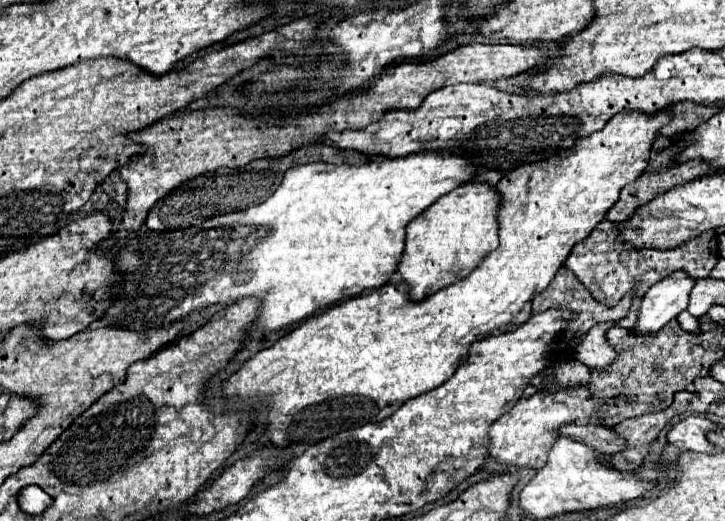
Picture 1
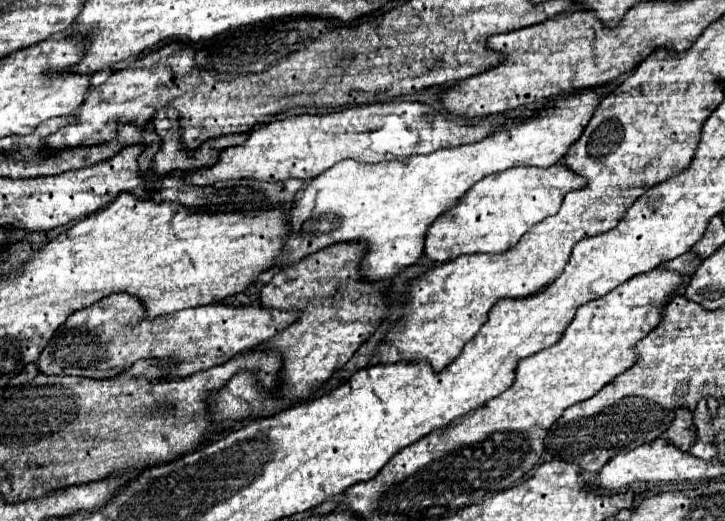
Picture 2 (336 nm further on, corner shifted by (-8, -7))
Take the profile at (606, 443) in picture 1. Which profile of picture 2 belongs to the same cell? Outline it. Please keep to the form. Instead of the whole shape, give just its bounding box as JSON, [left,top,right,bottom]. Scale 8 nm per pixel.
[664,410,698,450]

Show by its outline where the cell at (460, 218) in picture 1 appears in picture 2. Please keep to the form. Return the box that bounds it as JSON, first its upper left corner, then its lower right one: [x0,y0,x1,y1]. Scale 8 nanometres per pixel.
[424,162,586,262]

